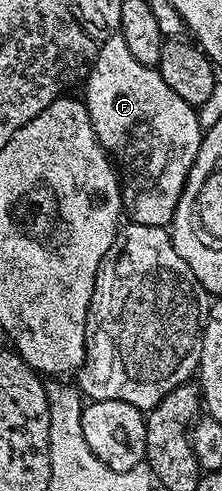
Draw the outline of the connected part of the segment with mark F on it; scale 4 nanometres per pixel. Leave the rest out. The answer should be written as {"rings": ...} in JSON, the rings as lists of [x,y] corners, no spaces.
{"rings":[[[120,34],[98,44],[95,62],[85,76],[86,83],[85,102],[95,140],[101,144],[117,168],[123,189],[123,210],[126,218],[137,225],[170,228],[177,201],[189,177],[189,169],[193,169],[193,161],[197,161],[197,153],[201,149],[205,128],[199,123],[198,110],[181,101],[181,97],[177,97],[177,93],[173,93],[173,89],[165,85],[156,68],[141,65],[141,61],[137,61],[137,57],[129,53],[129,45],[125,45]]]}

